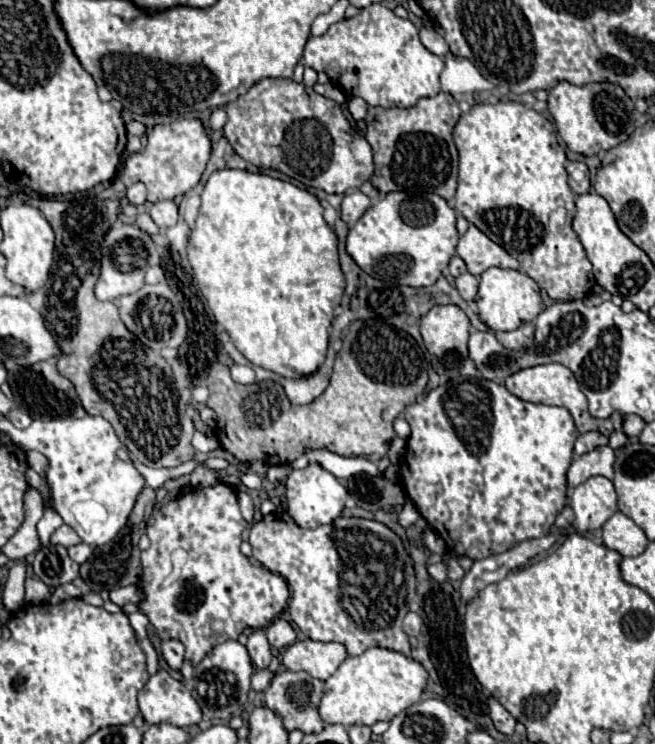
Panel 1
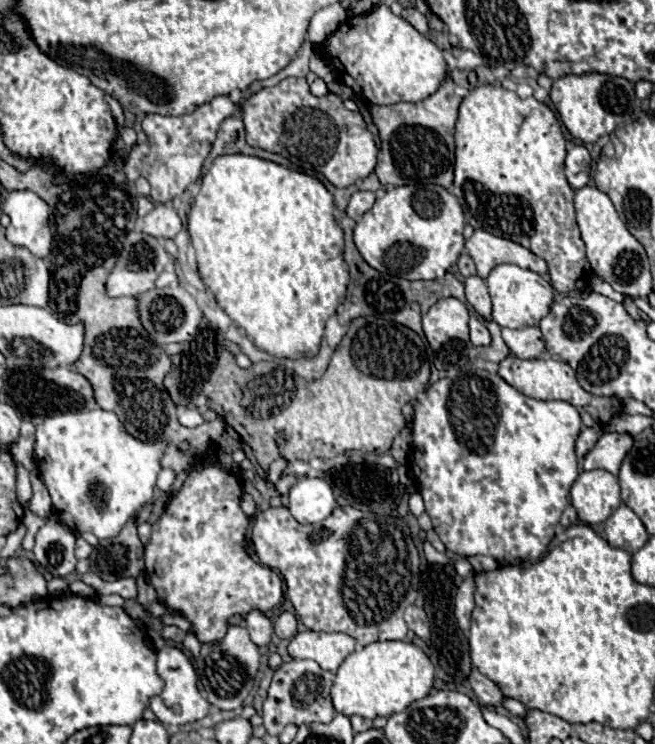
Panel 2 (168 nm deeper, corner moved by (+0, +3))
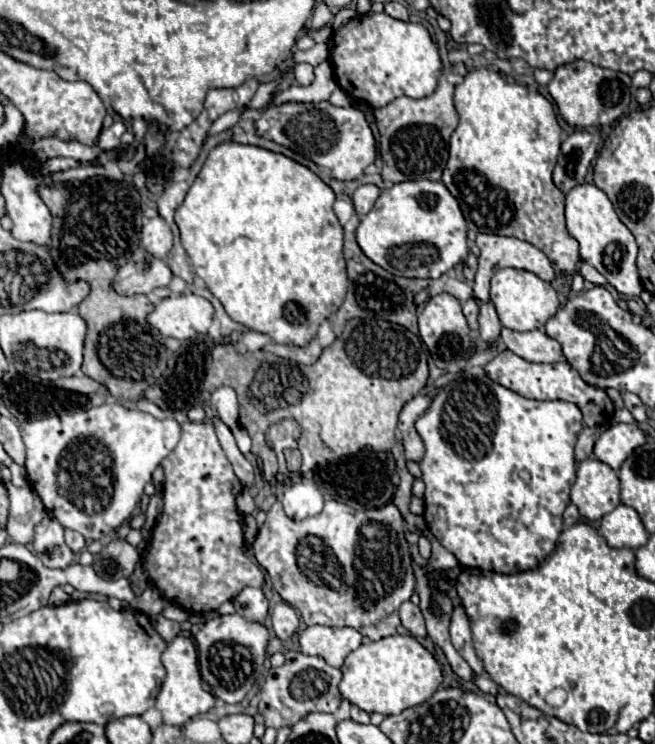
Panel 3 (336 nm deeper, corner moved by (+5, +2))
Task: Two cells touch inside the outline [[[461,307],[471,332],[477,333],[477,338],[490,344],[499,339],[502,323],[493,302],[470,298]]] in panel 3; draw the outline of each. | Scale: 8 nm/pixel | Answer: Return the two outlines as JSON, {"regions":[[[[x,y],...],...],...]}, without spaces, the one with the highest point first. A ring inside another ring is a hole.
{"regions":[[[[470,298],[470,300],[461,304],[461,307],[471,332],[478,333],[479,325],[477,322],[477,315],[479,312],[479,308],[478,305],[476,304],[476,299]]],[[[477,299],[476,304],[479,308],[477,315],[477,322],[479,325],[477,338],[492,344],[499,339],[502,323],[500,323],[493,302],[483,302]]]]}

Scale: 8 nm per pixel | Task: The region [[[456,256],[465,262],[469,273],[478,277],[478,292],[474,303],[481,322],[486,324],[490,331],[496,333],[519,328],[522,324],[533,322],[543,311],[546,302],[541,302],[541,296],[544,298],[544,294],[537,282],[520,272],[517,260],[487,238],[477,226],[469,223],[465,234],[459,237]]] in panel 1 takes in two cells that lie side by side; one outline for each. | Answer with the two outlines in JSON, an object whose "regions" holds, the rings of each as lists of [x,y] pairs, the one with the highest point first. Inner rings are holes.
{"regions":[[[[469,223],[467,231],[459,237],[456,256],[459,256],[473,276],[480,276],[491,267],[520,269],[517,260],[505,252],[501,246],[491,241],[477,226]]],[[[491,267],[478,276],[478,292],[474,303],[481,322],[496,333],[510,331],[527,322],[533,322],[546,305],[546,302],[541,302],[541,296],[544,298],[537,282],[520,272],[520,269]]]]}

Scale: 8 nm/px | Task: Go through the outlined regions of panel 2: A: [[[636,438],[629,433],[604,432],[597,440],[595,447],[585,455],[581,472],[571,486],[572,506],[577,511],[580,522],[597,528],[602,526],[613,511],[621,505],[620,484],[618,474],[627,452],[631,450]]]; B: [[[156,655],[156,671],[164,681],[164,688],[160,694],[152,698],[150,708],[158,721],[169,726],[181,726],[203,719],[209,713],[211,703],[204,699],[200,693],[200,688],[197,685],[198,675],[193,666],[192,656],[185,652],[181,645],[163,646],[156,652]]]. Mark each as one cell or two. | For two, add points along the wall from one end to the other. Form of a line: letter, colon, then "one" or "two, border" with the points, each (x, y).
A: two, border (581, 470), (605, 468), (617, 476)
B: one

